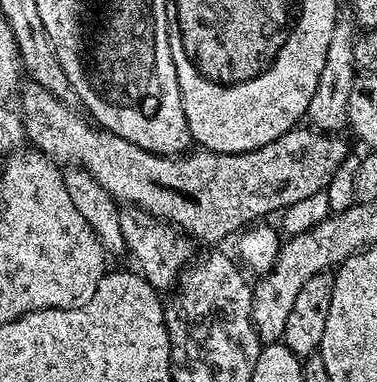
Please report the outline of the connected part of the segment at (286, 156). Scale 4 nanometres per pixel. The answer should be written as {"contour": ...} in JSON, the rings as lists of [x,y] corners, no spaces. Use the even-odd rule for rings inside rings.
{"contour":[[[27,80],[21,86],[18,108],[26,127],[29,144],[33,148],[59,166],[75,165],[86,169],[97,179],[100,187],[104,187],[104,191],[112,194],[115,201],[135,209],[142,209],[150,216],[181,229],[195,242],[203,241],[206,247],[217,246],[214,244],[224,240],[229,233],[237,234],[253,226],[259,219],[269,218],[266,217],[269,213],[281,214],[294,203],[325,190],[332,175],[336,175],[336,167],[340,167],[340,163],[348,156],[348,149],[341,141],[341,136],[323,133],[322,130],[313,127],[289,129],[287,133],[280,135],[280,139],[272,139],[272,143],[264,143],[264,147],[243,153],[194,151],[198,153],[191,152],[189,155],[176,157],[156,155],[152,151],[144,151],[144,147],[136,147],[136,143],[128,143],[128,139],[120,139],[120,135],[91,123],[77,108],[64,104],[60,99],[56,99],[56,95],[52,95],[52,91],[44,91],[44,87],[40,87],[32,80]]]}

